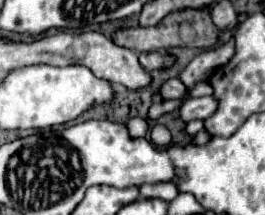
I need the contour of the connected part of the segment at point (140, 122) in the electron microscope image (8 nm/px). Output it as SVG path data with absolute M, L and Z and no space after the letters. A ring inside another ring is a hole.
M134 117L127 122L126 126L133 138L144 137L148 129L148 122L145 118Z

